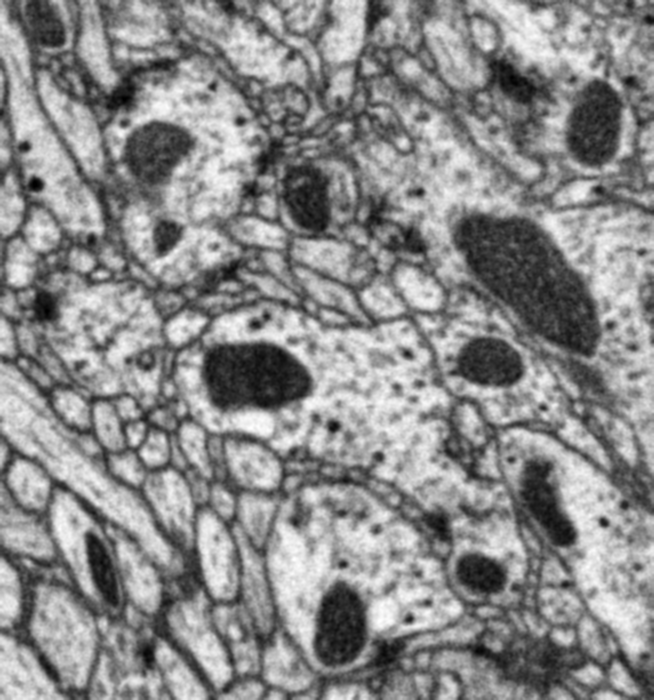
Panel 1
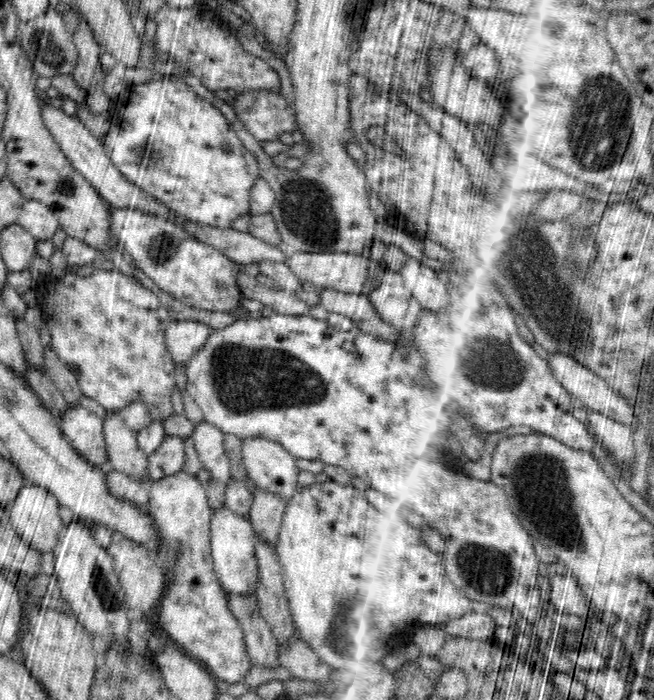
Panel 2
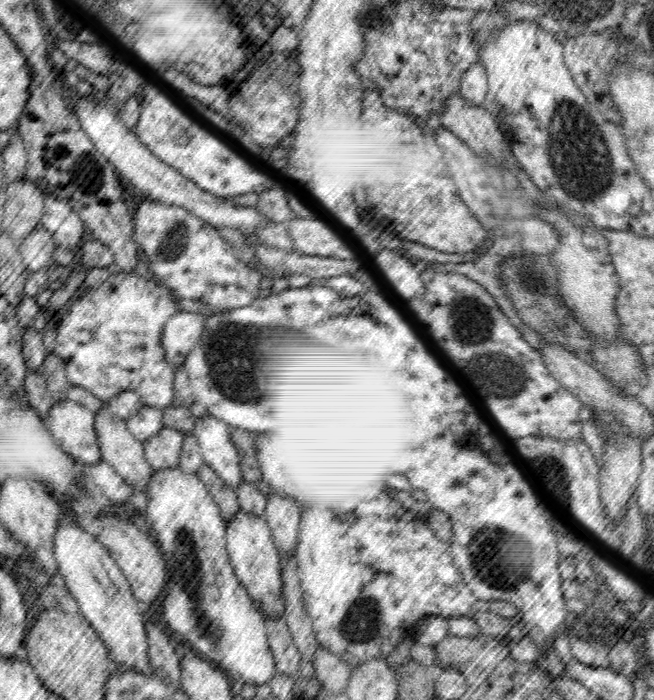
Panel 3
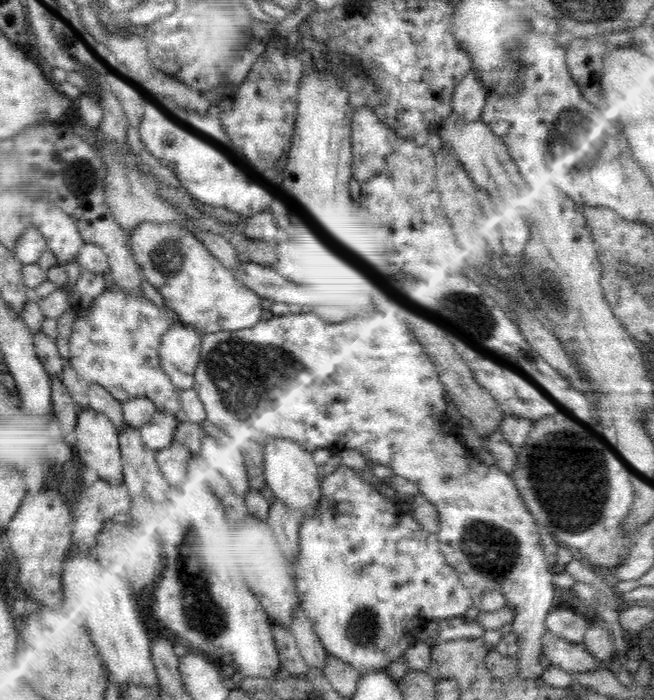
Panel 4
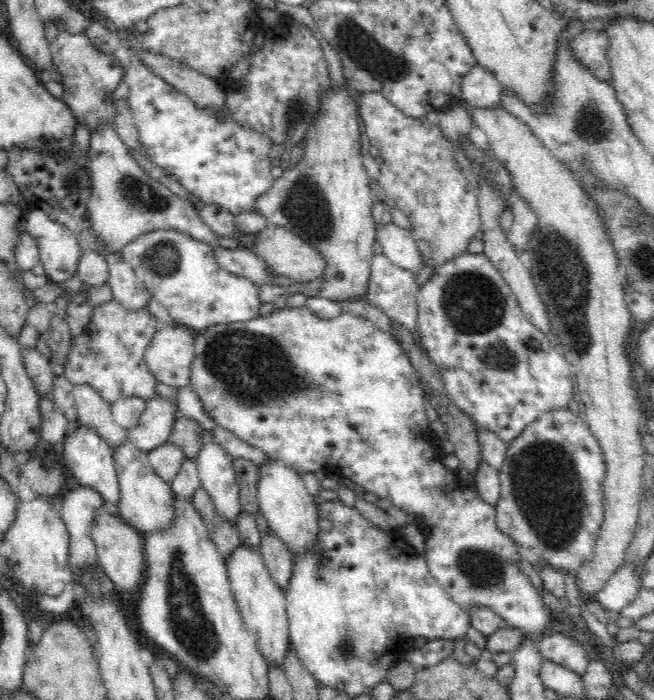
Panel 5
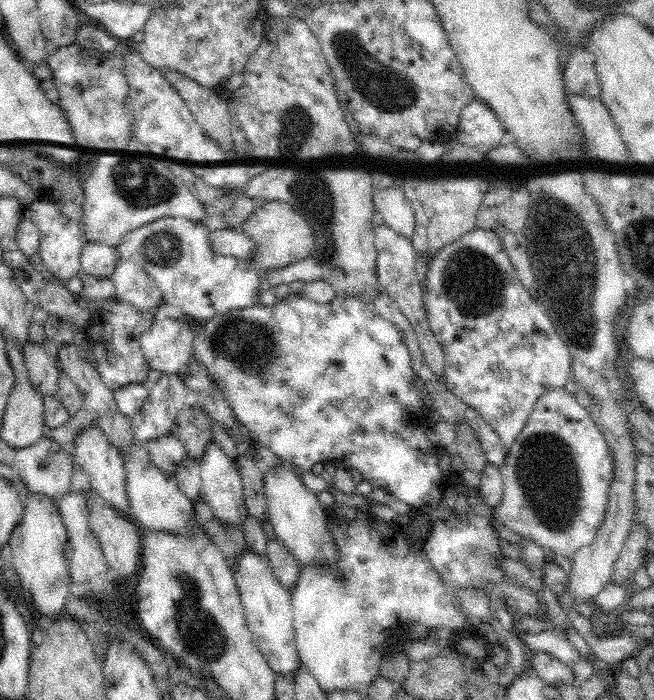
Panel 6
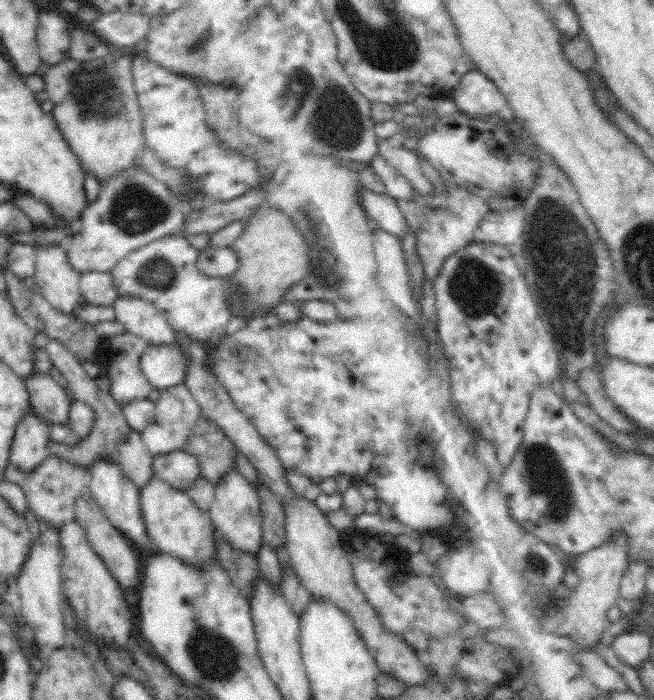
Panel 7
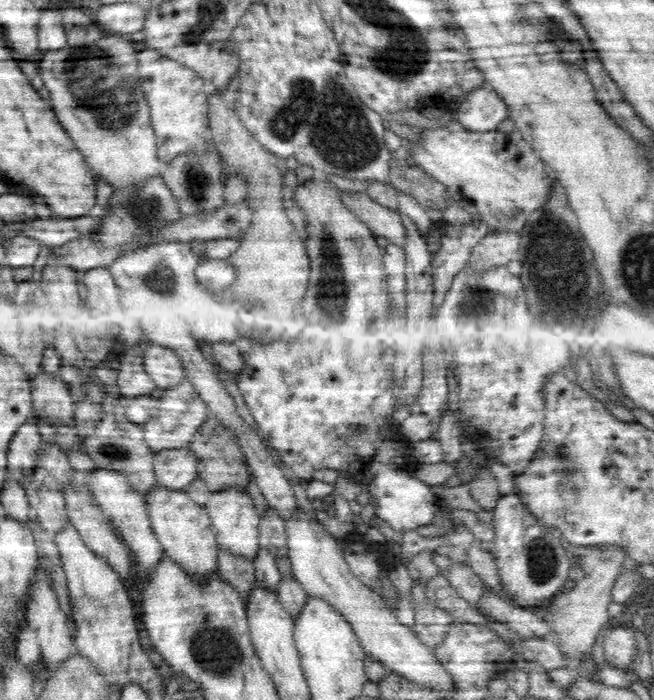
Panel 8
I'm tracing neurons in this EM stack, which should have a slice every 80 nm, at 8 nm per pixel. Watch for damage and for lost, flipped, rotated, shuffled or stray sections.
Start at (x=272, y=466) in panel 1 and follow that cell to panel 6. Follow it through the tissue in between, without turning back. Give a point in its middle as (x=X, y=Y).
(x=299, y=521)

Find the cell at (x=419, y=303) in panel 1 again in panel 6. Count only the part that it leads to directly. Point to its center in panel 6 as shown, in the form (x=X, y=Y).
(x=398, y=212)

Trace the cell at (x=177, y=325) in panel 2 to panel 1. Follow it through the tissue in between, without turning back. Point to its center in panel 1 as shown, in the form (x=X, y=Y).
(x=185, y=326)

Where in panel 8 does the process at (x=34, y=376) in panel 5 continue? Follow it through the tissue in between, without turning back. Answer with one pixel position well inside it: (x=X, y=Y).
(x=51, y=399)

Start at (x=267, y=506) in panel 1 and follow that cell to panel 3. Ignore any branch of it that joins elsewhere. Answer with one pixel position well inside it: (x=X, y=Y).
(x=283, y=516)

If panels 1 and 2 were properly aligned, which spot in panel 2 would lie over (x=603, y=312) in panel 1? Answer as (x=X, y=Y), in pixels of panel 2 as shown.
(x=604, y=324)

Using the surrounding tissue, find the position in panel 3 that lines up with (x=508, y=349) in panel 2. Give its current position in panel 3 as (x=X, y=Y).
(x=508, y=363)

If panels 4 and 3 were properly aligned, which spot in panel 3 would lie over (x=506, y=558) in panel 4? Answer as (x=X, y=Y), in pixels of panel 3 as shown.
(x=516, y=562)

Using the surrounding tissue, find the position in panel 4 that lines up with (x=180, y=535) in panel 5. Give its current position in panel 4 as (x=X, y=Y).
(x=195, y=522)

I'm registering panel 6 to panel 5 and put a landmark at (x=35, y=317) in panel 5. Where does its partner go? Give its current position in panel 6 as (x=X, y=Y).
(x=36, y=306)

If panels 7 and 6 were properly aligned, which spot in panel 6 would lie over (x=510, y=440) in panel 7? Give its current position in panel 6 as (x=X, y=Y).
(x=513, y=431)

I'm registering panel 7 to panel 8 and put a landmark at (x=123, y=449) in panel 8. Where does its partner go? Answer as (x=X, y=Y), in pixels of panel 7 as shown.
(x=127, y=453)

